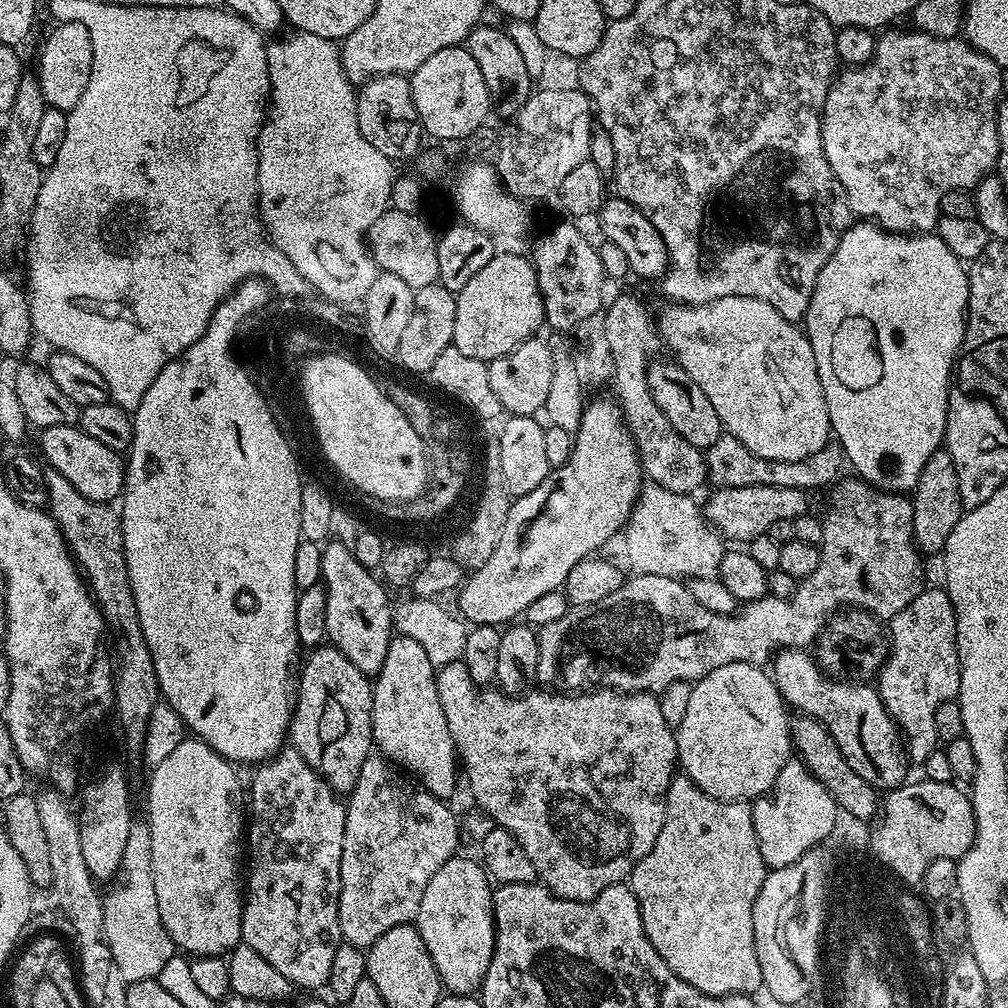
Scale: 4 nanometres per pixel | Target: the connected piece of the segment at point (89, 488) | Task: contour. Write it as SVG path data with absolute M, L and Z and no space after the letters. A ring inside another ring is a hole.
M77 425L50 426L43 429L39 436L39 455L46 461L47 467L58 470L58 474L62 474L62 478L78 490L78 494L96 504L112 504L123 493L126 464L121 453L110 450L110 446L102 446L102 442L90 438L90 434Z

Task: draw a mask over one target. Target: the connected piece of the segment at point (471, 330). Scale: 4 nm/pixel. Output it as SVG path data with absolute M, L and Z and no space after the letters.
M500 250L456 293L452 347L462 350L469 358L487 362L518 347L522 341L533 339L544 323L536 267L527 255Z

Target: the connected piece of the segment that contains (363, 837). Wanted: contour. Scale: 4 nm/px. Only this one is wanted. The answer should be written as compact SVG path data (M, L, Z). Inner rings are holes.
M373 754L362 762L358 782L352 787L344 809L346 830L342 838L338 906L343 943L367 950L386 934L386 930L415 921L422 906L422 894L426 894L426 886L430 886L430 878L434 878L444 863L457 855L459 848L456 847L462 844L457 813L452 813L448 807L449 801L439 800L427 792L411 775L393 766L383 755Z

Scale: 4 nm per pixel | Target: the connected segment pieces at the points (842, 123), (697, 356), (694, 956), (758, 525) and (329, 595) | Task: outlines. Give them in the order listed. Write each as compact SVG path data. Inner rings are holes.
M900 26L889 27L876 36L876 49L866 63L845 67L843 69L845 72L841 71L833 79L830 90L826 94L824 113L820 116L822 146L826 154L826 162L830 162L830 170L834 170L838 182L842 182L842 190L846 190L846 198L853 217L874 223L886 229L887 232L928 234L935 229L936 222L941 217L942 194L955 188L975 189L980 180L995 169L996 159L999 156L996 109L1002 100L1000 95L1005 91L1000 77L1002 69L990 57L979 52L975 46L963 38L955 36L938 38L915 30L903 32L902 29L896 27Z
M731 296L730 298L718 298L709 304L677 304L671 305L669 312L658 316L658 331L663 343L670 351L676 352L675 363L686 370L686 374L710 398L710 406L714 406L714 414L718 414L723 431L729 436L738 438L740 447L750 450L758 458L777 460L778 462L794 462L795 460L808 460L810 454L818 454L825 444L829 443L832 423L828 421L826 410L826 398L822 390L822 382L818 378L818 366L814 362L814 350L810 346L807 335L793 321L782 318L776 307L767 300L758 298L746 298L745 296Z
M683 774L673 776L666 794L666 814L662 830L652 849L635 866L630 877L632 893L642 914L646 938L658 954L694 990L711 996L756 994L764 979L754 946L754 902L766 875L765 849L758 842L754 809L743 800L715 800L707 796Z
M751 484L715 489L716 493L703 505L702 511L705 520L720 533L725 541L741 540L747 542L767 534L774 522L786 522L799 516L809 515L807 491L804 488L790 486L766 486L765 484Z
M325 543L321 554L327 639L339 652L346 654L358 670L372 678L382 670L382 662L386 662L386 650L394 635L394 604L388 601L389 589L377 579L373 569L358 562L347 543L332 543Z

